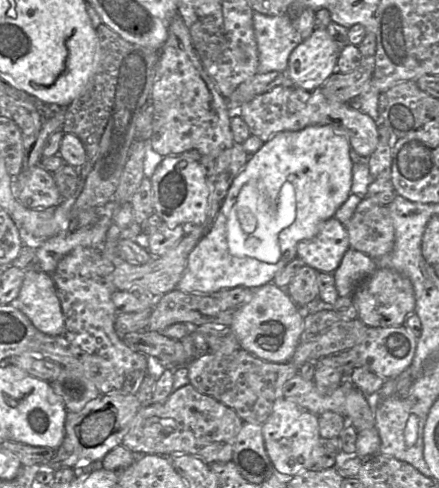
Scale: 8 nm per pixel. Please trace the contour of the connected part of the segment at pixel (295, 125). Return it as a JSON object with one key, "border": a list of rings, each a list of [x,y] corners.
{"border":[[[276,86],[242,104],[233,111],[234,113],[238,113],[243,118],[250,134],[259,137],[263,142],[269,141],[280,132],[298,131],[314,125],[331,125],[346,137],[356,155],[367,159],[374,152],[379,141],[377,123],[371,117],[361,112],[358,107],[329,100],[324,95],[322,86],[312,91],[299,87]]]}

